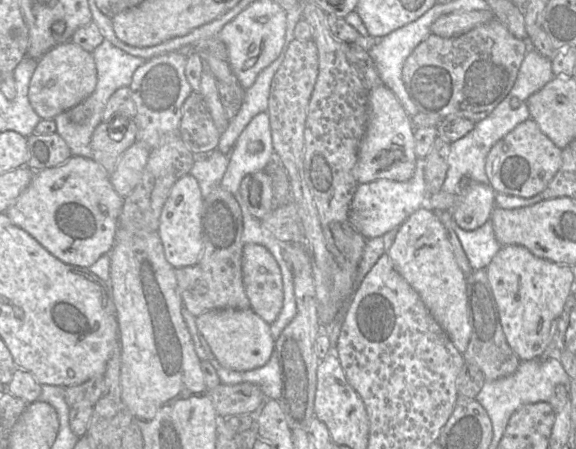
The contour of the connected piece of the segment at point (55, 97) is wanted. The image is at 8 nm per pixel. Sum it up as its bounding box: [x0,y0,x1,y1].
[29,41,97,119]

